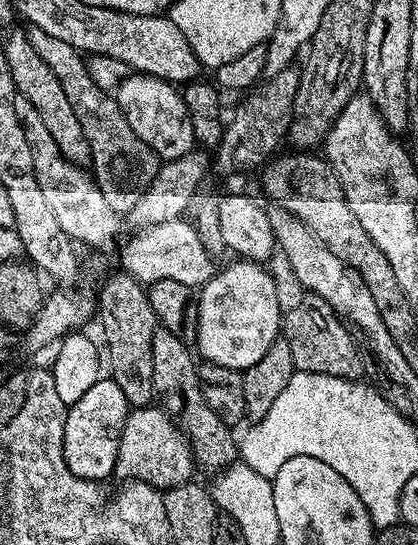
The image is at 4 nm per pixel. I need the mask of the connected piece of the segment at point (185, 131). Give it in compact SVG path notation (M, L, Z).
M129 73L116 87L114 97L116 103L120 105L122 116L126 116L126 124L130 124L134 136L138 136L138 140L142 140L150 147L157 158L161 160L181 158L197 145L194 128L186 112L183 93L165 78Z

